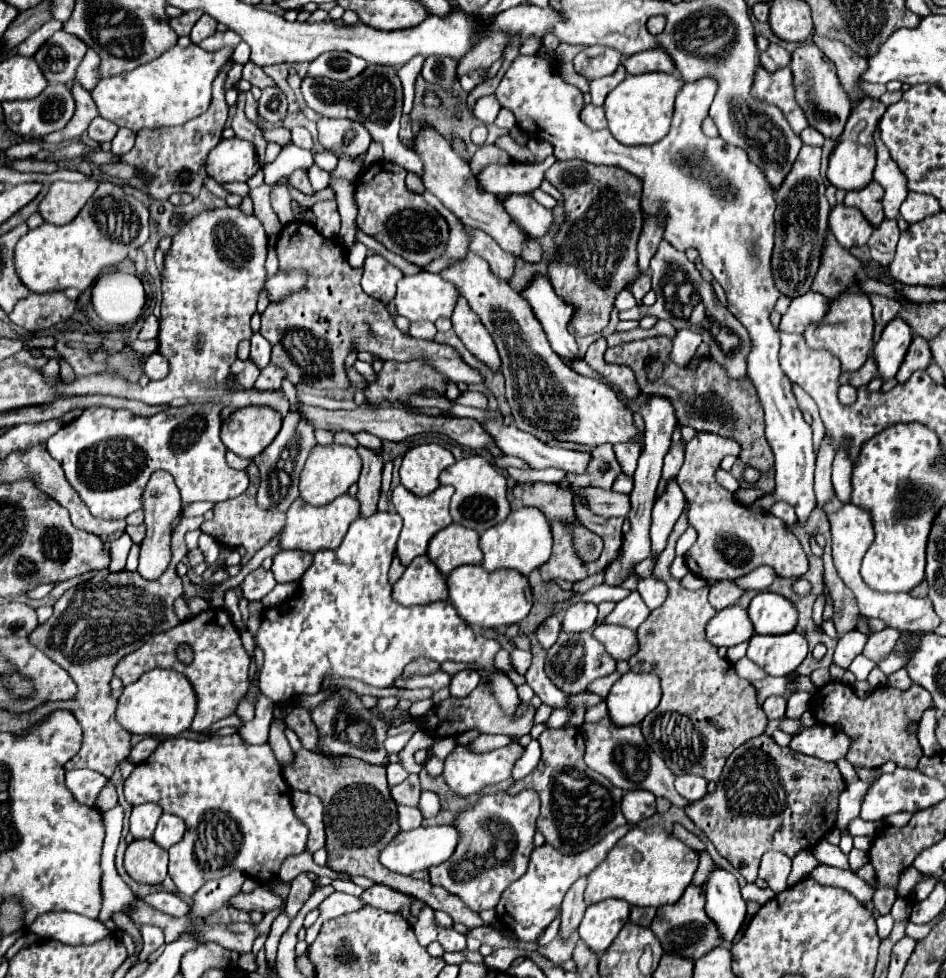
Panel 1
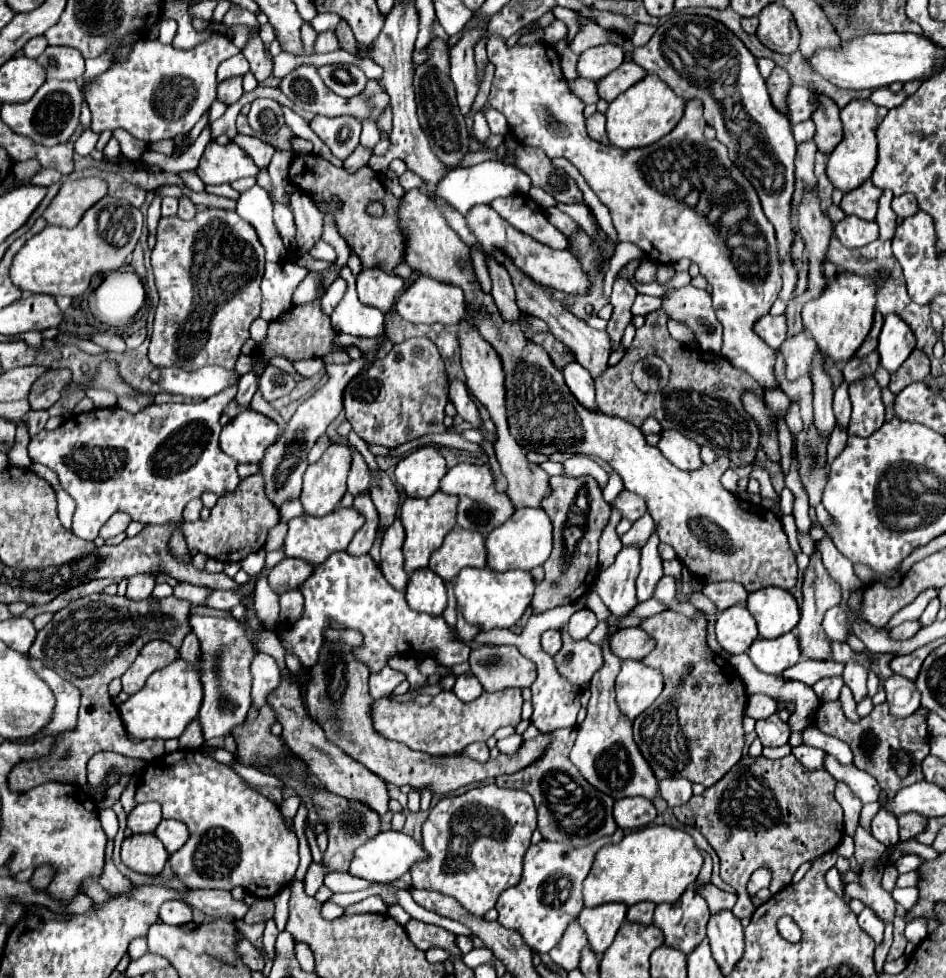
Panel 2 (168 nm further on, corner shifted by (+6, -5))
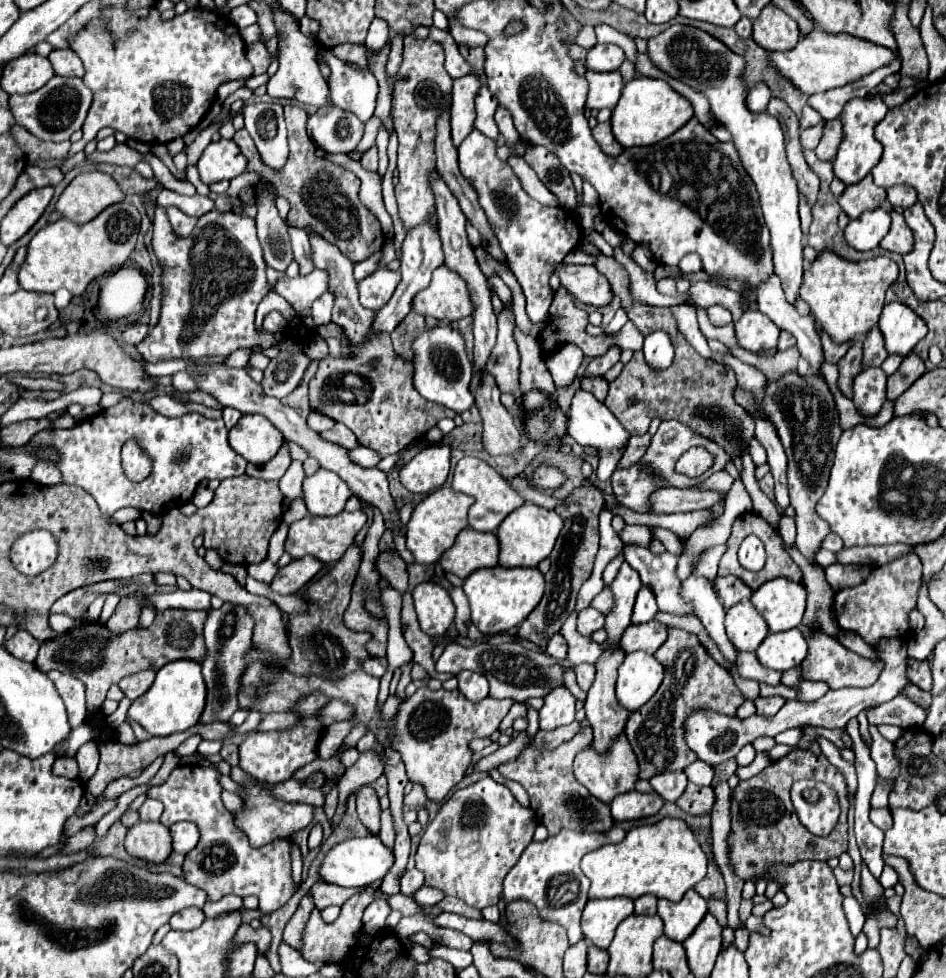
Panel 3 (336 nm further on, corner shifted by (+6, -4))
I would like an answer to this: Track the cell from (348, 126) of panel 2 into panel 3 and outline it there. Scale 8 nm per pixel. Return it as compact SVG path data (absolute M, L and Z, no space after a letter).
M326 104L308 118L306 130L314 144L324 152L346 154L362 140L364 124L352 112L336 108L334 104Z

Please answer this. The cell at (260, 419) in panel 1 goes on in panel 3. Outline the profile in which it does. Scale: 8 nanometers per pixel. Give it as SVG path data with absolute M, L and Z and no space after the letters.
M242 416L238 424L230 430L230 446L248 462L264 464L276 456L278 448L284 442L280 430L264 416Z

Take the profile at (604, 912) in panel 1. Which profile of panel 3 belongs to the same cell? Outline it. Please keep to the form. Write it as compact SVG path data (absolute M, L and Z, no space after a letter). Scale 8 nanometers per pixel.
M608 898L608 900L588 900L582 912L582 932L598 948L608 948L616 926L634 914L634 904L630 898Z

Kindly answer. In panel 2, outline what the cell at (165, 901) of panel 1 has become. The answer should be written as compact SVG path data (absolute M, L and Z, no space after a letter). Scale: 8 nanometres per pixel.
M166 901L160 907L160 919L168 925L184 925L192 921L192 909L184 901Z

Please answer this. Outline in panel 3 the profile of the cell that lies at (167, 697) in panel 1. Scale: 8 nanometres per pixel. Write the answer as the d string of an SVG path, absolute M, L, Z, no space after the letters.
M176 660L158 670L150 690L132 702L128 718L142 724L144 730L148 730L152 736L170 736L174 732L184 732L198 724L200 712L204 710L204 696L206 688L200 664L192 660Z

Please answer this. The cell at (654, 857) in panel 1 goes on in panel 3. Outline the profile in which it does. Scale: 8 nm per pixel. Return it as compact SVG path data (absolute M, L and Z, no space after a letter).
M662 818L656 824L632 828L618 844L606 844L582 858L582 872L590 878L590 898L638 898L654 894L678 902L686 890L706 876L708 858L700 848L692 828L680 818Z

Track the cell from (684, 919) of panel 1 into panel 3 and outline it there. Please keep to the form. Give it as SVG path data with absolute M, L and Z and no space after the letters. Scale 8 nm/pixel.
M688 890L680 902L658 900L658 916L664 922L664 934L676 942L684 942L706 912L706 900L696 890Z

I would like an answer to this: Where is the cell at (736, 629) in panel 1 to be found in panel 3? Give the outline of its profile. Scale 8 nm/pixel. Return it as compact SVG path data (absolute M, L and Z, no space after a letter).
M750 600L738 602L726 612L726 634L736 650L754 652L762 640L768 636L768 626L764 618L756 612Z

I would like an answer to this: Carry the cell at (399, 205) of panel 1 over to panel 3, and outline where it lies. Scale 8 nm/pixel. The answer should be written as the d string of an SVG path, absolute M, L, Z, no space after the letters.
M284 106L284 118L288 124L290 156L288 156L286 168L278 174L268 170L264 164L260 164L254 140L248 136L248 132L244 128L238 130L232 138L248 160L246 172L256 172L260 176L258 184L254 186L256 196L260 196L266 190L272 192L274 196L284 196L290 202L288 224L292 224L294 228L302 228L302 230L312 228L312 232L316 232L318 236L324 236L324 240L336 244L340 248L340 252L344 252L344 256L348 256L354 264L366 260L372 252L382 248L384 234L382 234L382 228L380 228L374 212L364 208L358 198L360 178L354 176L352 172L344 170L342 166L316 156L316 148L306 134L308 114L300 106Z

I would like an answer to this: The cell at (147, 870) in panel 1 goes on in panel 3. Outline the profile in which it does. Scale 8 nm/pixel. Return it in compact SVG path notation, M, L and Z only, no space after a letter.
M136 822L126 834L128 854L150 864L164 862L172 852L170 830L160 822Z

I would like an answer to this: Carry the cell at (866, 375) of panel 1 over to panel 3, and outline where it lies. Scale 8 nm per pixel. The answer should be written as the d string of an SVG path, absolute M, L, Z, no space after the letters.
M876 326L864 338L864 368L880 366L886 360L886 356L888 356L888 352L884 348L884 338L882 338L880 328Z

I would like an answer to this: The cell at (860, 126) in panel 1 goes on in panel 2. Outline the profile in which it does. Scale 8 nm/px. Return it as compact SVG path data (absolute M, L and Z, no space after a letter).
M854 99L842 109L840 119L842 119L842 125L844 125L844 137L836 145L836 149L828 155L828 163L826 163L826 175L828 175L830 183L836 189L840 189L842 193L854 191L864 181L870 179L870 175L876 167L876 137L874 137L874 131L880 125L880 121L886 113L888 113L888 109L878 107L868 99Z

